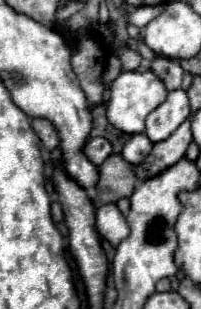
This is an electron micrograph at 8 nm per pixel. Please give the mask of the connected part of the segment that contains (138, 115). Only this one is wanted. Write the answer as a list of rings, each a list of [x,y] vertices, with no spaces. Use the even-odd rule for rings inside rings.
[[[124,71],[116,77],[116,81],[110,87],[110,103],[108,103],[108,121],[122,133],[136,135],[144,131],[146,117],[162,103],[166,101],[166,87],[164,83],[152,73],[136,73],[136,71]]]

